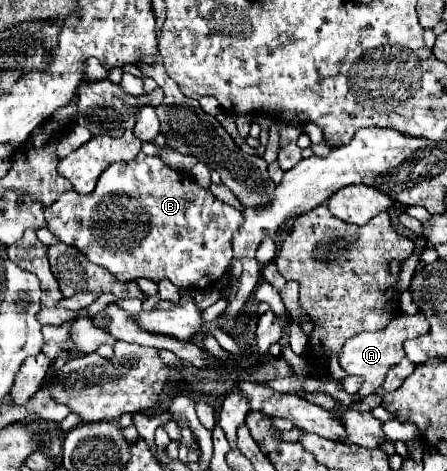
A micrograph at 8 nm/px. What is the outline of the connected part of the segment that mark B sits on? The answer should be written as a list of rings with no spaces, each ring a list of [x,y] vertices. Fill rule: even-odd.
[[[140,153],[134,161],[110,165],[110,167],[100,175],[98,185],[96,185],[96,189],[94,189],[90,195],[80,195],[80,193],[76,193],[76,191],[66,191],[66,193],[62,193],[60,199],[58,199],[54,205],[50,205],[50,207],[46,209],[46,221],[48,221],[48,229],[50,229],[60,241],[64,241],[66,245],[76,245],[92,263],[106,267],[106,269],[108,269],[118,281],[122,281],[122,283],[144,277],[144,279],[150,279],[150,281],[154,281],[154,283],[160,283],[162,279],[168,279],[168,281],[172,281],[172,283],[174,283],[176,287],[180,287],[180,289],[188,289],[188,287],[190,287],[190,289],[212,289],[212,287],[218,285],[218,281],[220,281],[220,279],[228,273],[228,269],[230,269],[230,263],[232,263],[232,235],[234,235],[234,231],[238,231],[238,227],[242,225],[242,211],[238,211],[238,209],[234,209],[232,205],[226,205],[226,203],[222,203],[220,199],[216,199],[216,197],[210,193],[210,189],[202,189],[202,187],[192,179],[192,175],[170,169],[160,157],[150,157],[150,155]]]

